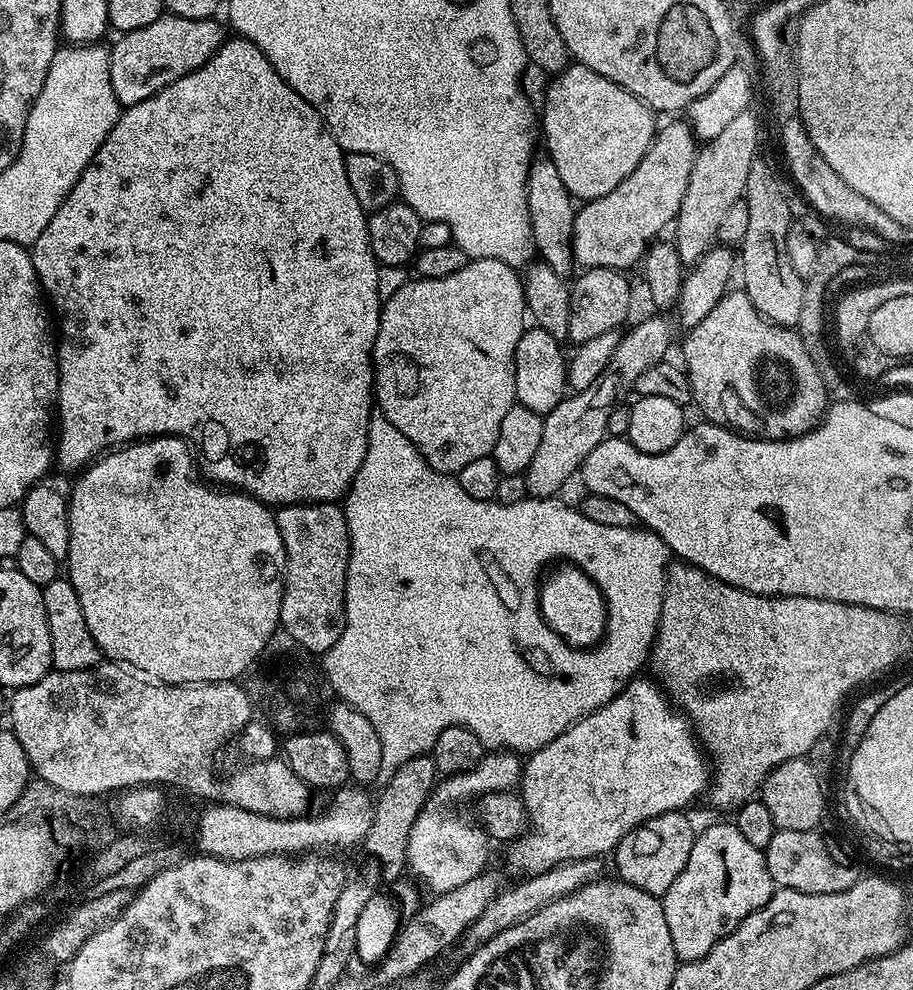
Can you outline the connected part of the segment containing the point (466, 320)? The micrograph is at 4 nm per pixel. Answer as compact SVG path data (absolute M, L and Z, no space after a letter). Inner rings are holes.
M482 258L481 260L469 259L462 270L454 274L446 274L446 278L408 278L397 293L383 301L380 309L380 325L378 326L378 338L372 347L372 367L374 369L374 400L379 411L410 442L420 453L422 458L434 470L455 474L462 470L462 466L469 462L475 462L477 458L492 455L494 442L498 442L498 429L502 426L502 418L506 418L507 412L517 403L516 383L514 382L514 370L516 369L516 351L518 350L518 338L526 330L526 309L524 307L524 281L521 273L512 268L506 262L494 258Z

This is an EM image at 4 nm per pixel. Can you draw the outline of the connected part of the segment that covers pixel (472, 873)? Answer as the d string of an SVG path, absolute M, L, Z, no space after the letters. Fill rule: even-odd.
M507 750L489 751L466 774L443 777L433 788L431 796L418 814L408 839L407 867L432 891L432 894L449 892L470 878L479 876L488 865L490 837L475 819L467 820L458 808L485 796L487 792L507 792L520 782L522 760L517 753Z

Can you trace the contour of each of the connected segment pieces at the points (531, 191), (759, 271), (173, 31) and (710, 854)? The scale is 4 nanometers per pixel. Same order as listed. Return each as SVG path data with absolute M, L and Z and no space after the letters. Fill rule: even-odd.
M536 158L528 165L526 206L535 255L544 260L550 266L550 270L554 270L554 274L567 277L568 271L574 268L572 235L578 208L573 196L566 190L566 182L562 182L562 177L558 175L558 166L554 166L552 160Z
M757 158L750 166L750 174L746 174L746 186L744 187L744 201L746 210L750 210L750 223L746 229L746 238L738 246L738 272L744 275L742 290L754 302L754 306L760 311L764 319L771 324L782 324L785 326L799 325L802 314L802 302L805 280L790 266L790 254L786 254L786 234L794 223L790 209L786 206L787 191L785 186L780 185L776 172L764 161Z
M161 14L150 26L123 33L120 41L111 45L108 54L110 86L114 86L116 101L121 106L137 104L158 94L158 90L170 86L170 82L178 82L178 78L202 67L226 39L218 21Z
M735 823L712 824L705 832L701 831L690 850L686 870L682 870L678 878L674 878L674 886L670 886L668 893L662 897L666 926L670 926L670 942L674 942L677 961L702 958L721 938L730 935L745 918L754 914L754 910L766 906L773 891L774 885L763 851L750 846L750 842L746 842L746 838L738 834Z

